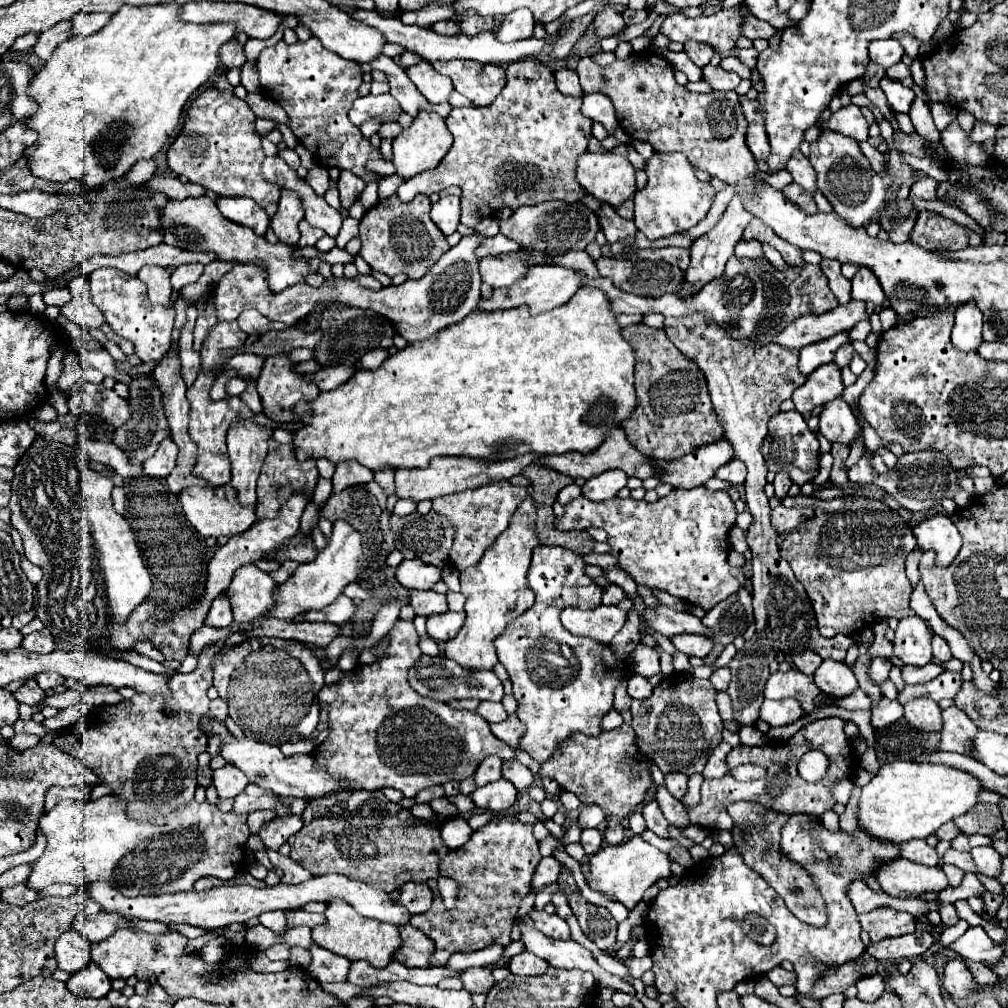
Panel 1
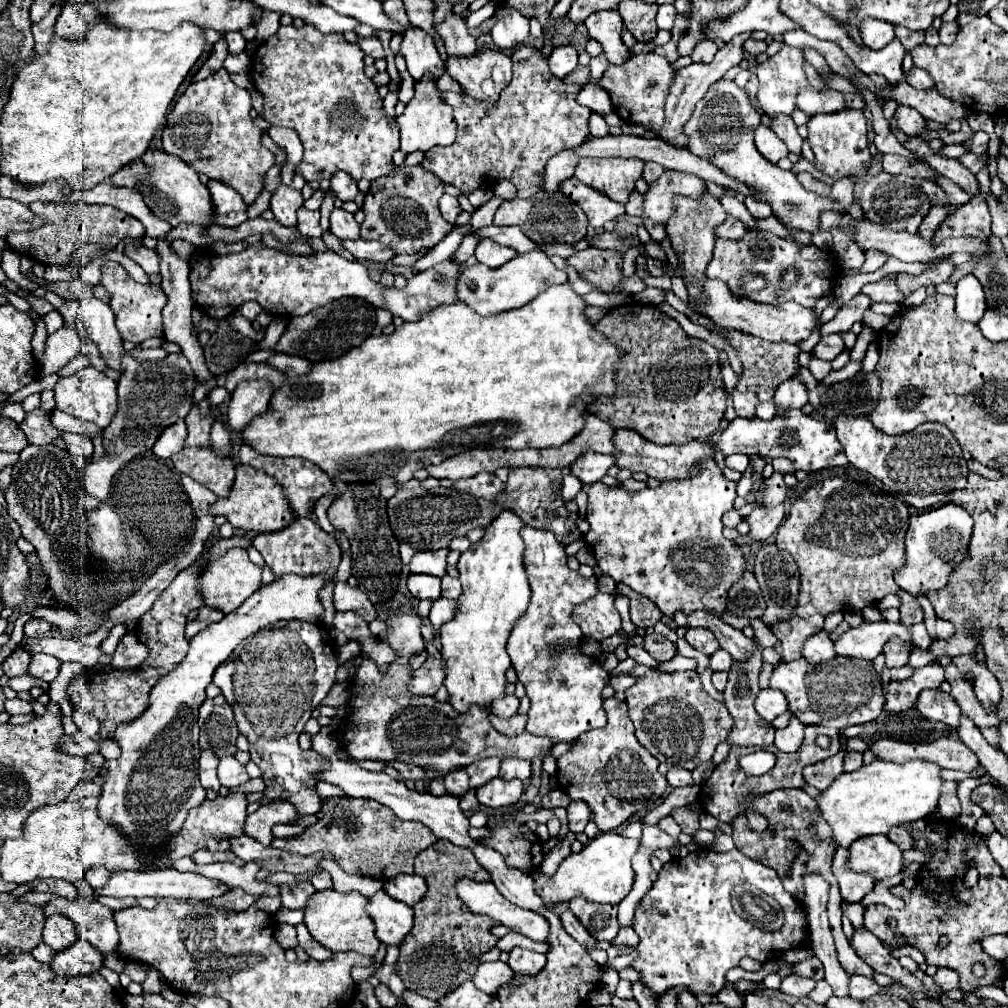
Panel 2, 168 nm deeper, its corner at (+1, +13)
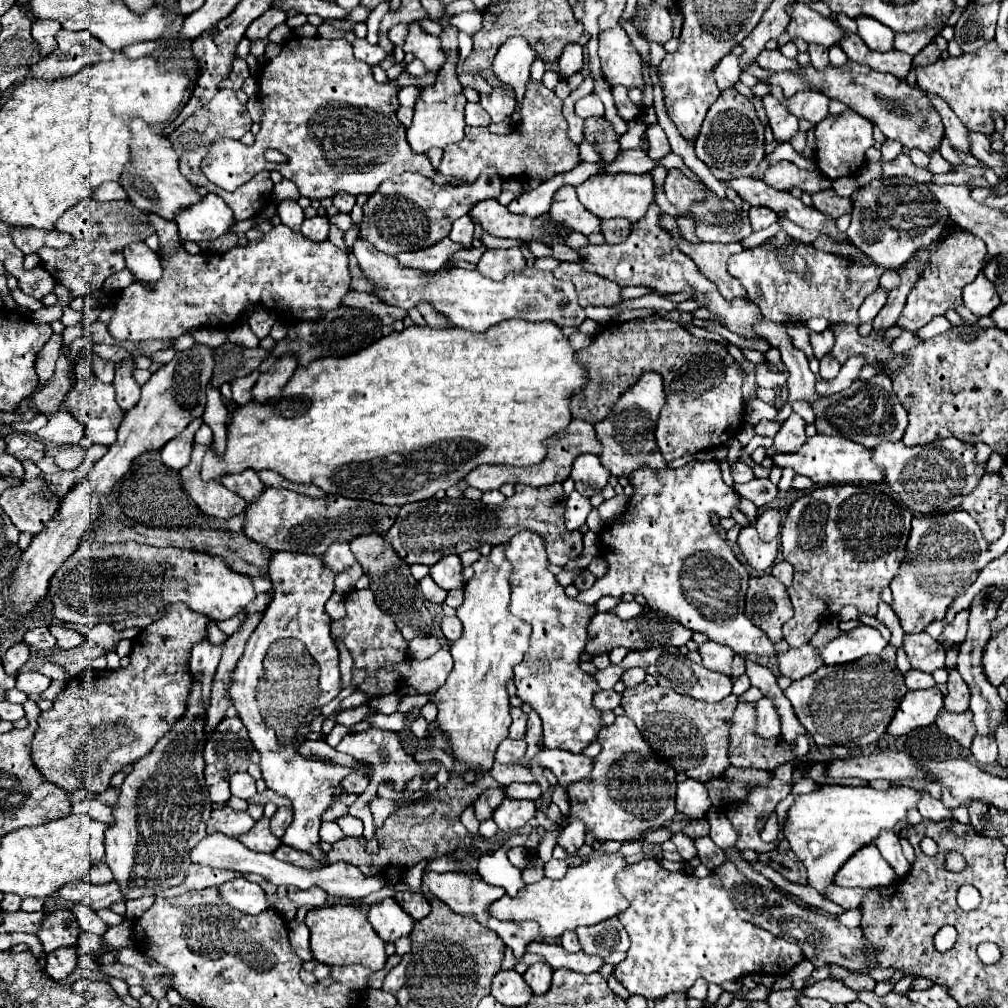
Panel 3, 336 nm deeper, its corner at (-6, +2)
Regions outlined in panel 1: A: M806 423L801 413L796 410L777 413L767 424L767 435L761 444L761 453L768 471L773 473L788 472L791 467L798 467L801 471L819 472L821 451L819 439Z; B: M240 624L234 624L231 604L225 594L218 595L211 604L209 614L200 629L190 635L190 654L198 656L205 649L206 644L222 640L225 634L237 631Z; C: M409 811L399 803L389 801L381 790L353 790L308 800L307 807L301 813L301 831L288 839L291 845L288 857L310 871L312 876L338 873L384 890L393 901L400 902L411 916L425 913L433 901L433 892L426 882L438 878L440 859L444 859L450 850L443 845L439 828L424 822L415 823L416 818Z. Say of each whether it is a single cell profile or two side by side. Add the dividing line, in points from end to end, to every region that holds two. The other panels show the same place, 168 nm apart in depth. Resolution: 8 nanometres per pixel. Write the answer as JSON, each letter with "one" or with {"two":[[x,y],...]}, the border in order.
{"A":"one","B":{"two":[[204,624],[220,630],[225,630],[234,624]]},"C":{"two":[[425,883],[408,881],[389,893]]}}

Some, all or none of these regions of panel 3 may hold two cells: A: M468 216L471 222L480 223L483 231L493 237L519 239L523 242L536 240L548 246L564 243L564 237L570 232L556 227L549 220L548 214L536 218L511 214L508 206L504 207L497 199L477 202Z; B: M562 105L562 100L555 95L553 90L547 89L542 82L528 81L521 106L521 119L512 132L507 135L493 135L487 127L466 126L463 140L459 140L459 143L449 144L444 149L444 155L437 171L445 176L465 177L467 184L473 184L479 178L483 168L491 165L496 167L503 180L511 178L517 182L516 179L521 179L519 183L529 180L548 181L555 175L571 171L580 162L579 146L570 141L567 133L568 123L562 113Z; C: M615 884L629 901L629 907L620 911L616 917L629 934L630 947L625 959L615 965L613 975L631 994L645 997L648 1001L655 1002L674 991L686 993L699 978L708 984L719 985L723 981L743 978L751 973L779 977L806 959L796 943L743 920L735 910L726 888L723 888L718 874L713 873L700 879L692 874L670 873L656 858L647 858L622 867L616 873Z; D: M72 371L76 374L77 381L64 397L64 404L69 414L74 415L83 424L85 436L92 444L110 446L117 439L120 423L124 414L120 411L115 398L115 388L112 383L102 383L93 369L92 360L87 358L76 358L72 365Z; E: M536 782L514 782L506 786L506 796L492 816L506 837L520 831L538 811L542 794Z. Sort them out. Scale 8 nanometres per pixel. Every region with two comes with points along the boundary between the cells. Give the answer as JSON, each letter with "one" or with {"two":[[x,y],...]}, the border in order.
{"A":"one","B":"one","C":"one","D":"one","E":{"two":[[505,796],[517,799],[530,799],[537,803]]}}

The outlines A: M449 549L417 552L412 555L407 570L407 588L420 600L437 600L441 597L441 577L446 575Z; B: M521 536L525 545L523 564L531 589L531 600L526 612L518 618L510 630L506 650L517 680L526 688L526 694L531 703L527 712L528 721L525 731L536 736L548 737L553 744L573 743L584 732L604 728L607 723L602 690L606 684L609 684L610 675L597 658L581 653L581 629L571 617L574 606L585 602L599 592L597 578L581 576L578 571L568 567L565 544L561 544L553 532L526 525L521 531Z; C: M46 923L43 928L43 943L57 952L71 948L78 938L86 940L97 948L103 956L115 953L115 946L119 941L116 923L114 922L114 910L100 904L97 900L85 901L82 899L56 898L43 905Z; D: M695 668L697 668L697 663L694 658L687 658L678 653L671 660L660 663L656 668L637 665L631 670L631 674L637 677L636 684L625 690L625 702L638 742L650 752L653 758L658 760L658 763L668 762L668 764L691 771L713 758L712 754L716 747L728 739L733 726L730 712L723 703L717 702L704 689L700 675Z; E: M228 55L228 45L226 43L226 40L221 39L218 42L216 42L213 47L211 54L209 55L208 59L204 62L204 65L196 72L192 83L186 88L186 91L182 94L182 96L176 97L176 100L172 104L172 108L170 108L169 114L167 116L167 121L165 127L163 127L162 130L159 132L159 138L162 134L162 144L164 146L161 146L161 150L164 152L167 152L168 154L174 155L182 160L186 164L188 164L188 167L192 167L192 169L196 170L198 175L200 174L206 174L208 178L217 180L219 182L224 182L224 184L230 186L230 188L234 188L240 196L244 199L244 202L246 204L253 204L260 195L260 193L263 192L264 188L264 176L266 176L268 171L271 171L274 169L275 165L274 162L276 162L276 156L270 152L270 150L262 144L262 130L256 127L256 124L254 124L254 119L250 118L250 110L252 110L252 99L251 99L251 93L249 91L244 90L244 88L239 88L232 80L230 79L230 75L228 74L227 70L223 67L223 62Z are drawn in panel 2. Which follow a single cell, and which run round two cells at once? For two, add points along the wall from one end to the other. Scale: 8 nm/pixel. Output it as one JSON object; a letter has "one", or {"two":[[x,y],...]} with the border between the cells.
{"A":{"two":[[409,573],[428,573],[440,577]]},"B":"one","C":{"two":[[47,916],[57,913],[67,917],[74,925],[76,934],[79,937]]},"D":{"two":[[653,669],[661,671],[694,670]]},"E":{"two":[[223,67],[201,79],[193,81]]}}

